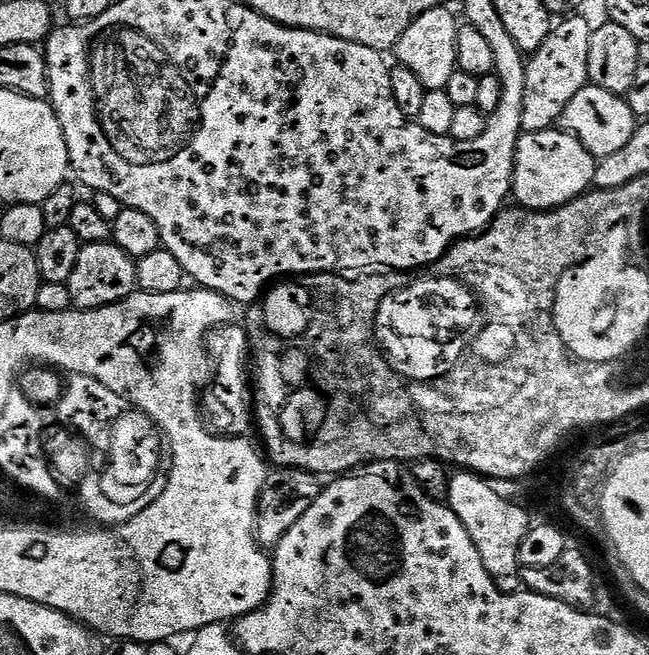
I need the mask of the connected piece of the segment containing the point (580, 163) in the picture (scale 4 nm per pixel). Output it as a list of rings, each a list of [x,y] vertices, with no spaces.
[[[559,127],[547,128],[541,132],[524,132],[516,144],[516,157],[512,171],[511,195],[516,196],[515,203],[521,208],[530,208],[533,212],[546,212],[550,208],[560,208],[566,202],[583,196],[593,187],[592,179],[596,173],[597,157],[582,146],[577,136],[572,136]]]

